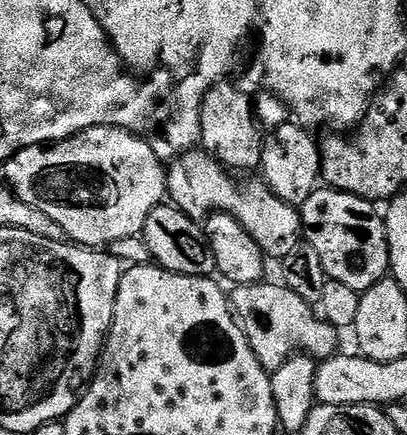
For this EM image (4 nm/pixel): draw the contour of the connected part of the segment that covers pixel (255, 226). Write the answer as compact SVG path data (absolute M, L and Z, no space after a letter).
M202 150L185 152L176 155L174 159L167 168L167 196L170 203L189 218L203 222L216 212L229 214L237 222L241 222L253 242L261 246L264 257L272 261L275 259L275 262L282 261L283 256L301 242L300 209L277 198L277 194L273 194L271 187L264 184L262 179L244 179L247 181L242 188L228 169Z

